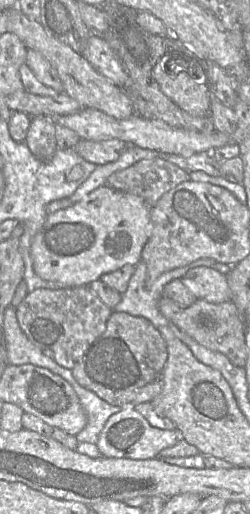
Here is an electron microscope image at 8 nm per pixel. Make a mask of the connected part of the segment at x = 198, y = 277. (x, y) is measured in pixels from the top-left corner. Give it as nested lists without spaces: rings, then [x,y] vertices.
[[[211,267],[193,268],[183,276],[183,279],[197,299],[215,304],[231,300],[226,275],[216,269]]]

